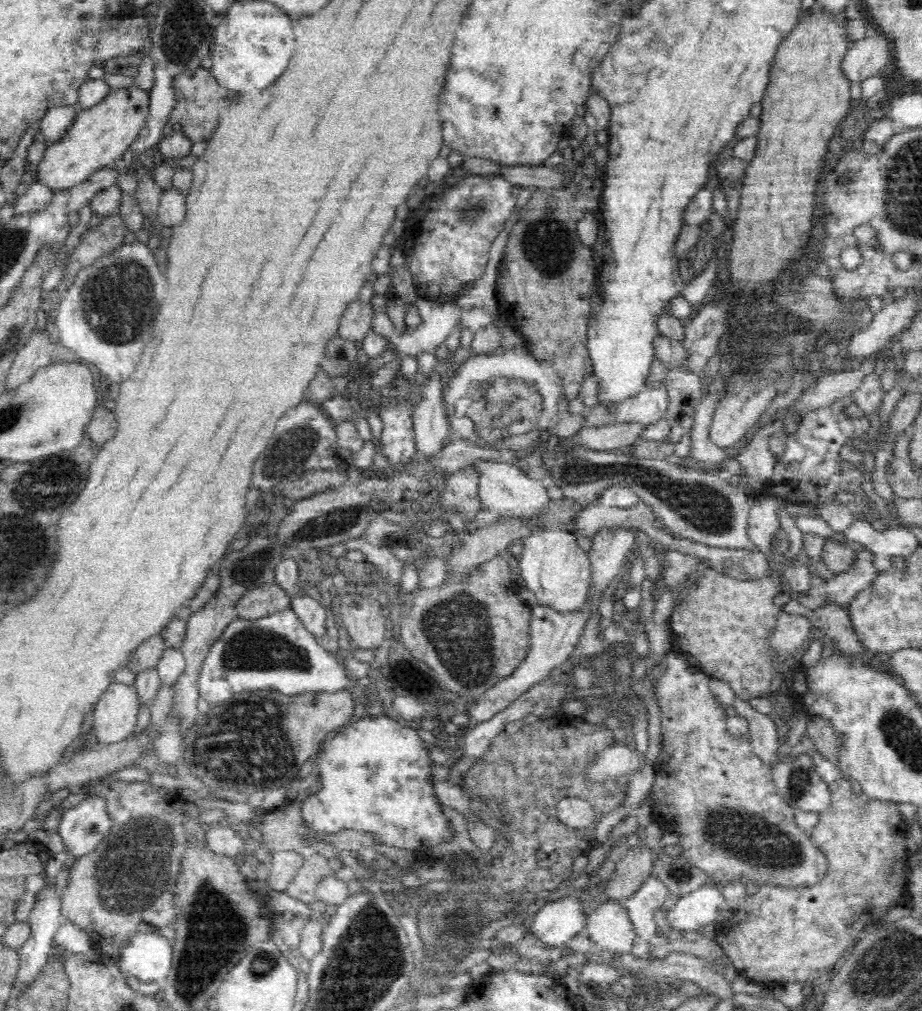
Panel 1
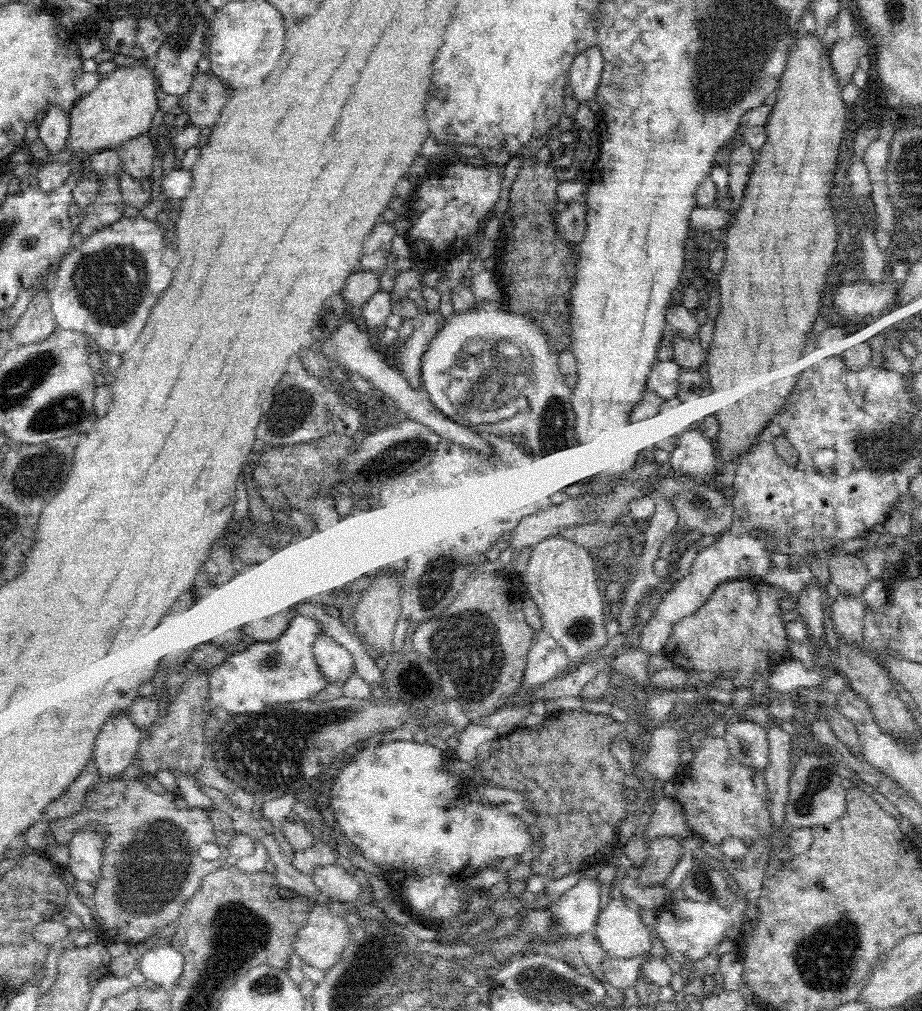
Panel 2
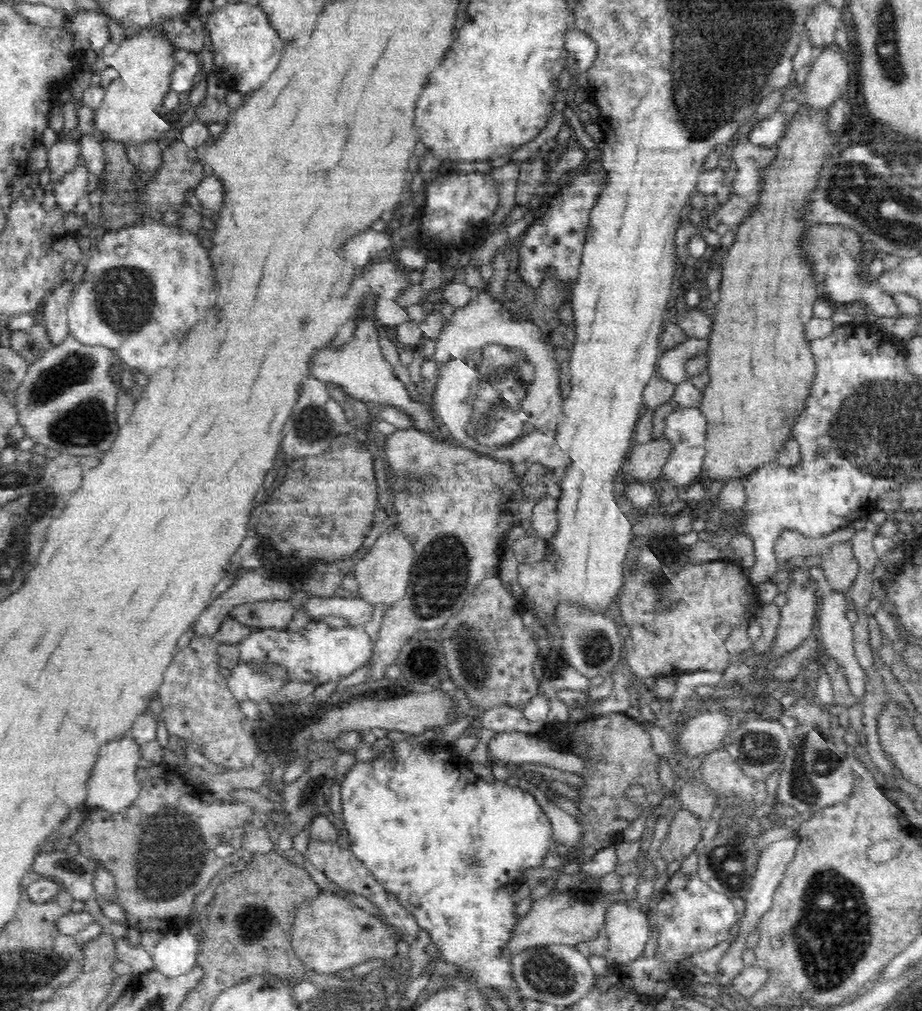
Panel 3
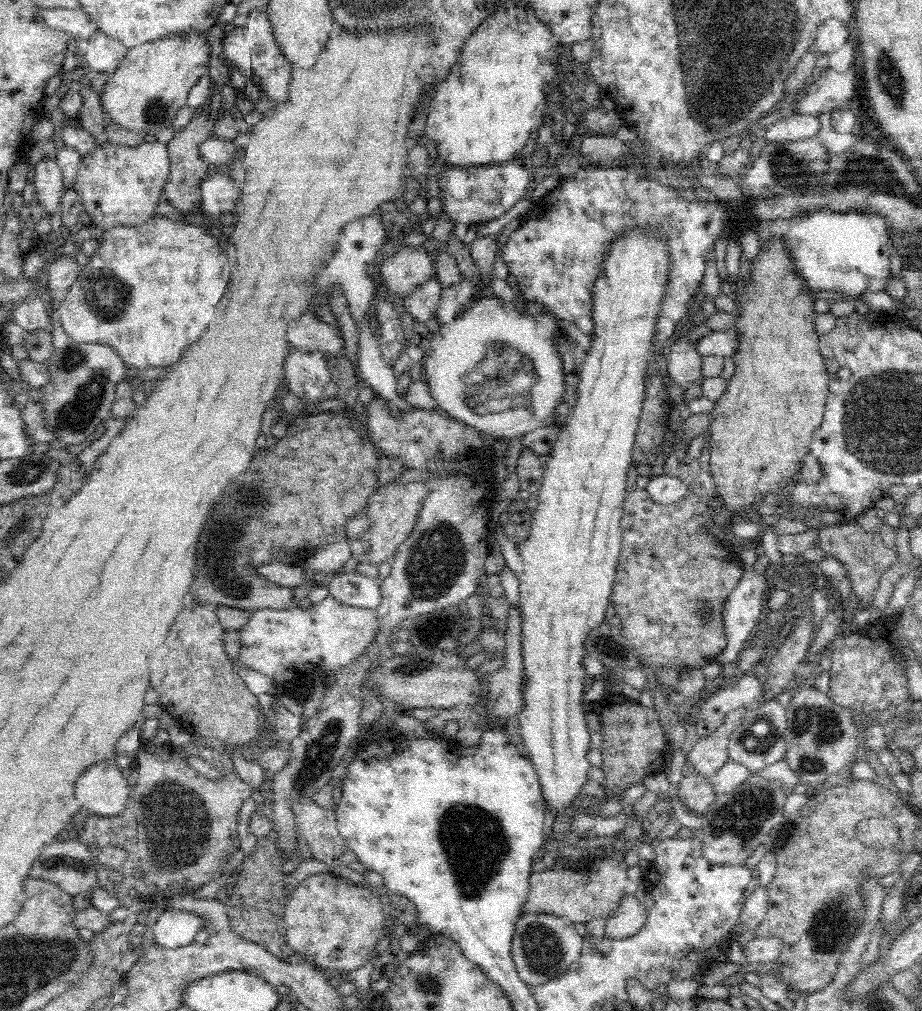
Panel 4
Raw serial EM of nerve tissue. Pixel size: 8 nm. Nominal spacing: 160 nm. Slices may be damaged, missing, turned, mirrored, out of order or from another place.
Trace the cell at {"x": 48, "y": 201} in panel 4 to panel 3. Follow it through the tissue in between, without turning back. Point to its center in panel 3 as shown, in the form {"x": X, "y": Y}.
{"x": 63, "y": 155}

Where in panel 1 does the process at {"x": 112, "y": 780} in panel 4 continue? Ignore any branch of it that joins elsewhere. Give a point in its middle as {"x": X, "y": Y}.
{"x": 115, "y": 718}

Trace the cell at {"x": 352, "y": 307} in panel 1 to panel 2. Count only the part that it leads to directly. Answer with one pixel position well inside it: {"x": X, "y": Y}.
{"x": 363, "y": 285}

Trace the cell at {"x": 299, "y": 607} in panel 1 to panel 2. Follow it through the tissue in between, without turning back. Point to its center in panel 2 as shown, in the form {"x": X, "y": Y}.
{"x": 336, "y": 663}

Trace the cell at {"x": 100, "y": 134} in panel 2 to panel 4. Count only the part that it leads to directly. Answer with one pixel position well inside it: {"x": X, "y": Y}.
{"x": 155, "y": 81}

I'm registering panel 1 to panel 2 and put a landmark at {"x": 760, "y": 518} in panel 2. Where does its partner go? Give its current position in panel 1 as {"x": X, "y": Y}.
{"x": 757, "y": 513}

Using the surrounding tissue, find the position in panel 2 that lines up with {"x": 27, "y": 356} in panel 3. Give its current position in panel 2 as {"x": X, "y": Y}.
{"x": 12, "y": 336}

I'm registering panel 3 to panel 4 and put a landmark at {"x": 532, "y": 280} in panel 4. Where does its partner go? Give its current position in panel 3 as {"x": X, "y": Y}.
{"x": 522, "y": 282}

